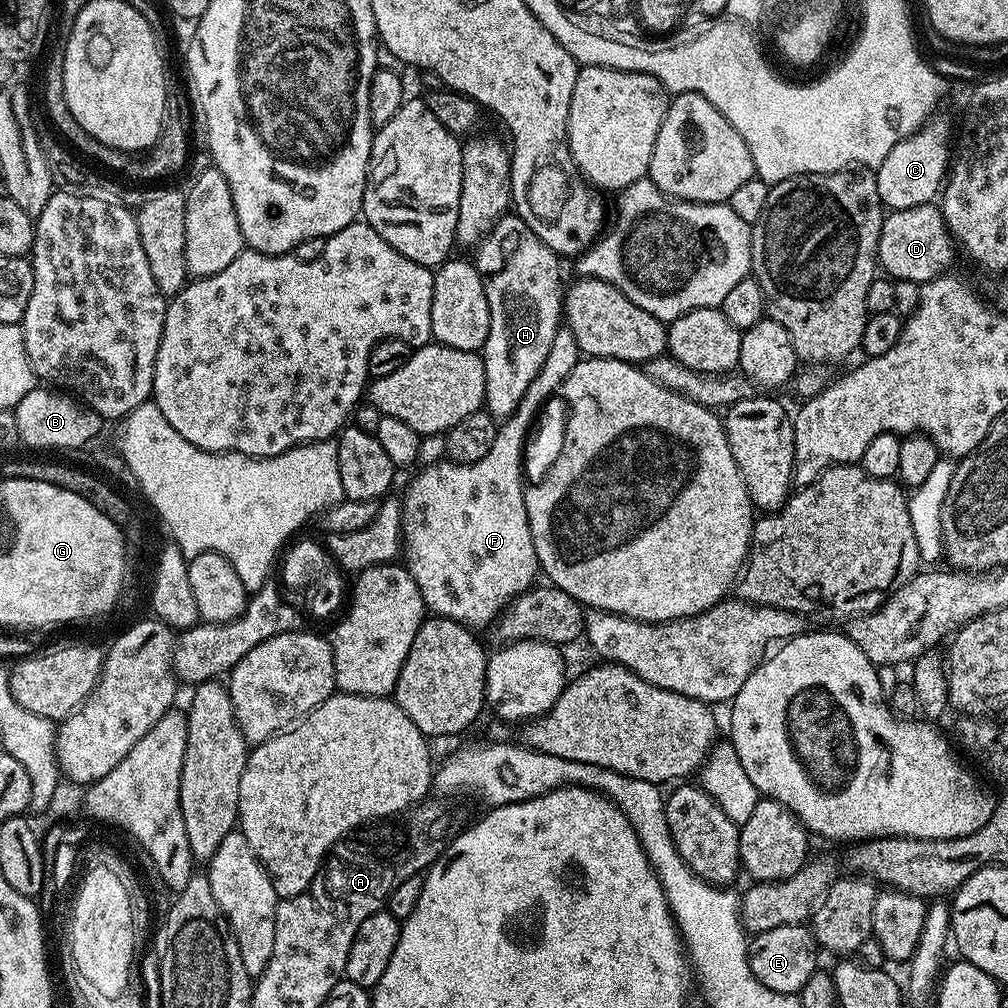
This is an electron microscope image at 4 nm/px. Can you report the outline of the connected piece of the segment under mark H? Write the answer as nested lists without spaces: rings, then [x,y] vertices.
[[[501,222],[495,224],[492,233],[480,241],[474,252],[474,263],[490,306],[490,334],[482,349],[486,374],[484,404],[493,417],[507,418],[518,402],[522,402],[526,386],[534,382],[534,374],[542,370],[550,342],[554,342],[561,327],[562,260],[545,244],[538,243],[531,227],[515,228]]]

